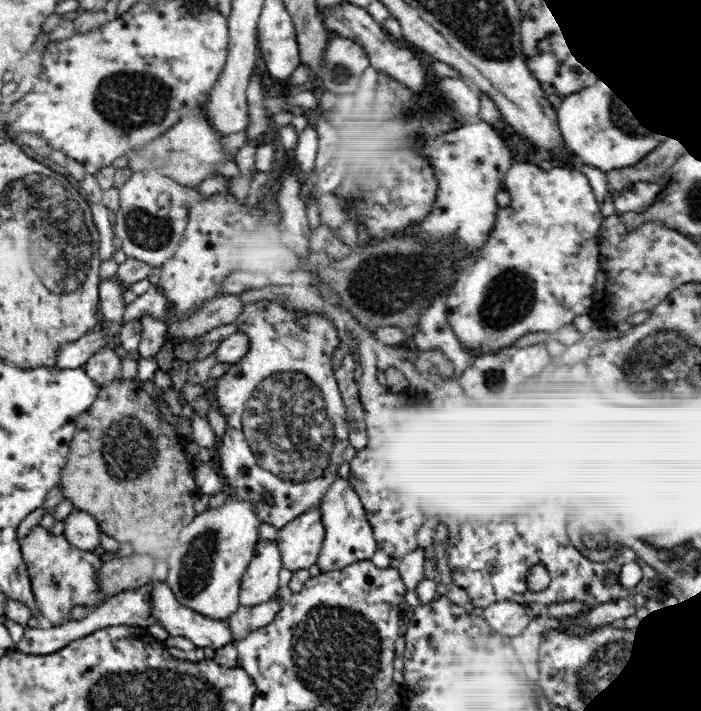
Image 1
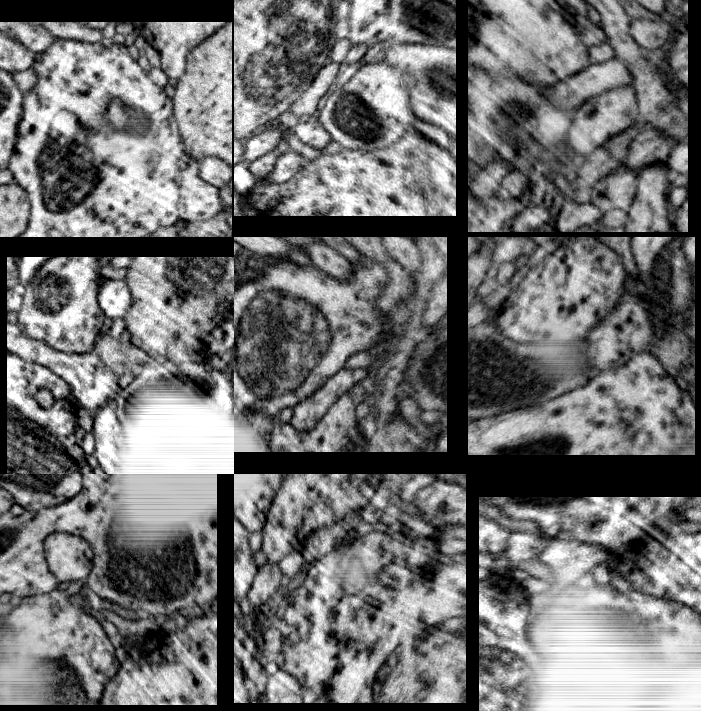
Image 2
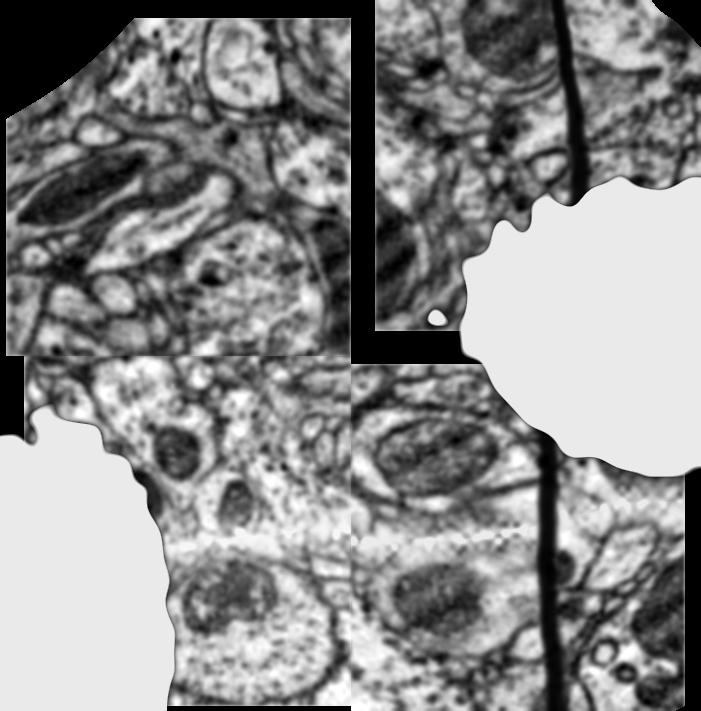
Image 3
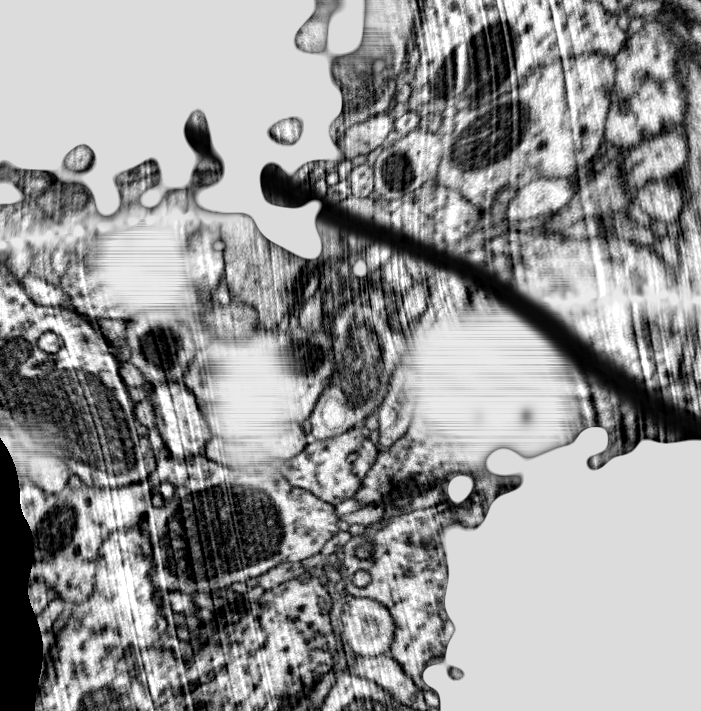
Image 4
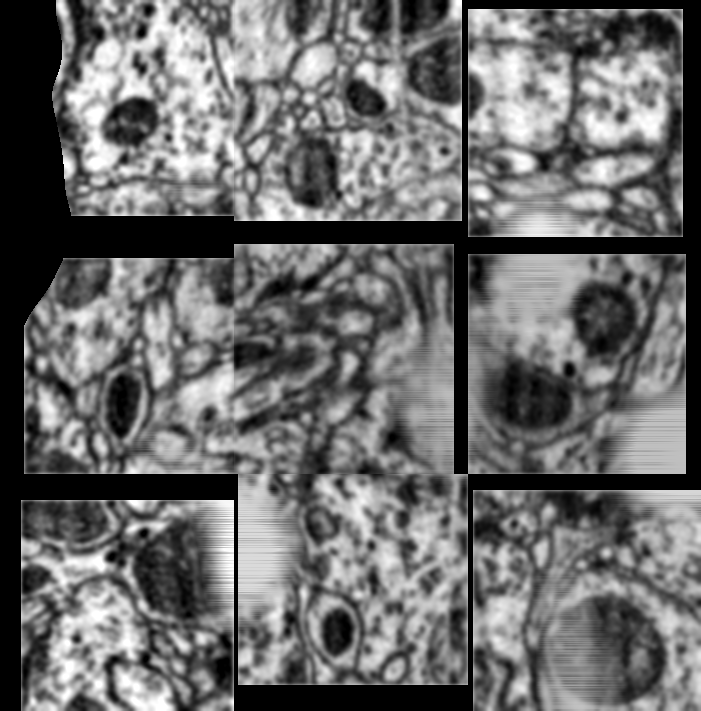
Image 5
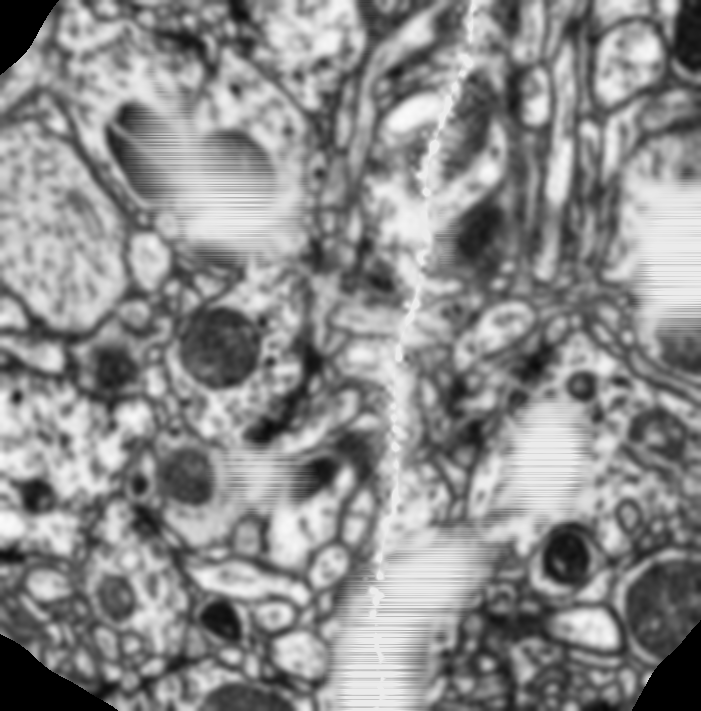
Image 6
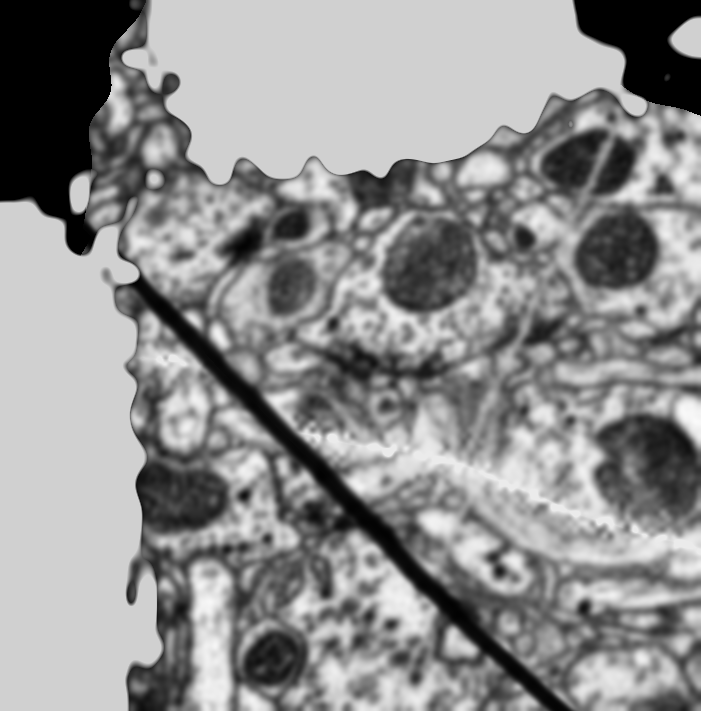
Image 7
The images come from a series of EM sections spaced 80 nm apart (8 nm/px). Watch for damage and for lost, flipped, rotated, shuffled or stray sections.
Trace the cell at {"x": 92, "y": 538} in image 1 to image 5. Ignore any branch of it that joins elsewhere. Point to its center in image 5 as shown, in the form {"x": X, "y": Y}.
{"x": 156, "y": 323}

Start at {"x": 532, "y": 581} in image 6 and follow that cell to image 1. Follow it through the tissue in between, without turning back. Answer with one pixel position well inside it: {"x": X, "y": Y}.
{"x": 508, "y": 619}

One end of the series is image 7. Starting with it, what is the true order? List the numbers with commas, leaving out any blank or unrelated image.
7, 6, 5, 4, 3, 2, 1

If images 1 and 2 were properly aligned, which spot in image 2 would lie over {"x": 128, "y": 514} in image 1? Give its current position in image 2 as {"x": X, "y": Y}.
{"x": 147, "y": 309}

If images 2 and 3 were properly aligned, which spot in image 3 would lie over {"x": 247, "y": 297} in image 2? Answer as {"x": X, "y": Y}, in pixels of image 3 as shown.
{"x": 415, "y": 505}

